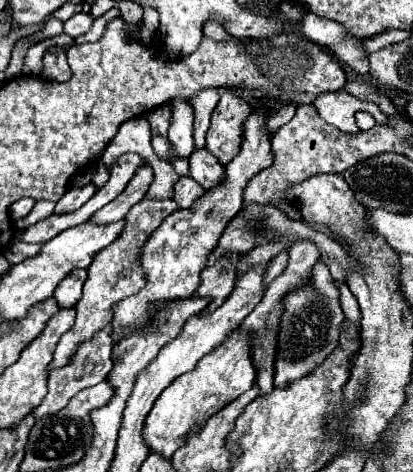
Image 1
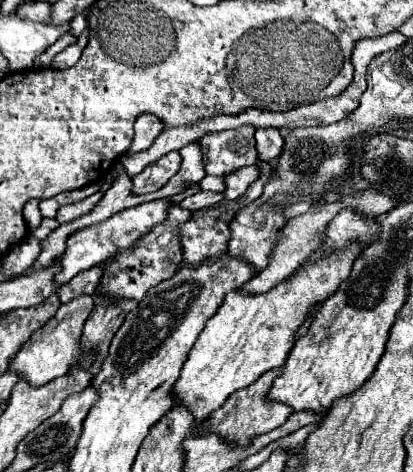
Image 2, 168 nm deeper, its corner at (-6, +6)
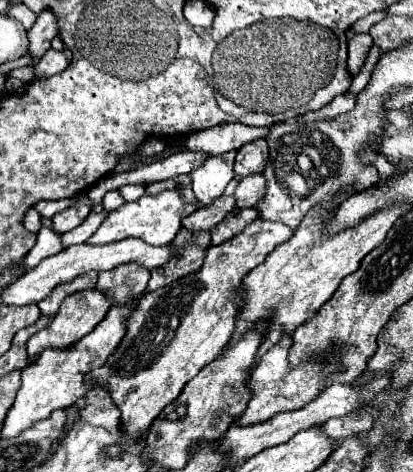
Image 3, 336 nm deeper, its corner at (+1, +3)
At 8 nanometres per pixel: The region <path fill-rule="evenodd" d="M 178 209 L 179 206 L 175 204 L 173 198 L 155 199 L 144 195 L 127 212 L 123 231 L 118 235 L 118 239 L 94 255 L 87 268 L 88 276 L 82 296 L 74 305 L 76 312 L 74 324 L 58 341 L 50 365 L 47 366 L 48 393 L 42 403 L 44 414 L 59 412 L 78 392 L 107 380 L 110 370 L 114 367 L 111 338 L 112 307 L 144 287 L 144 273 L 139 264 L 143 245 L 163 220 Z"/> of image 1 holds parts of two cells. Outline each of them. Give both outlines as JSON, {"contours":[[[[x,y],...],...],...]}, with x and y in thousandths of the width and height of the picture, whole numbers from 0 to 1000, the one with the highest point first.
{"contours":[[[[349,413],[339,426],[324,432],[322,441],[315,441],[286,506],[235,534],[211,568],[213,585],[201,606],[199,627],[179,646],[184,661],[179,686],[140,722],[121,773],[114,775],[116,792],[126,784],[153,780],[169,769],[196,729],[220,720],[220,714],[232,712],[242,699],[257,695],[257,689],[269,689],[276,644],[334,621],[349,608],[349,578],[337,559],[346,519],[363,496],[385,483],[395,466],[431,443],[433,436],[424,432],[419,419],[375,422],[358,413]]],[[[257,689],[257,695],[242,699],[232,712],[220,714],[220,720],[211,720],[189,735],[189,744],[182,746],[169,769],[153,780],[121,786],[114,799],[116,833],[102,854],[102,873],[107,877],[143,873],[148,864],[162,860],[172,843],[184,839],[189,831],[259,805],[266,784],[276,778],[271,739],[269,689]]]]}

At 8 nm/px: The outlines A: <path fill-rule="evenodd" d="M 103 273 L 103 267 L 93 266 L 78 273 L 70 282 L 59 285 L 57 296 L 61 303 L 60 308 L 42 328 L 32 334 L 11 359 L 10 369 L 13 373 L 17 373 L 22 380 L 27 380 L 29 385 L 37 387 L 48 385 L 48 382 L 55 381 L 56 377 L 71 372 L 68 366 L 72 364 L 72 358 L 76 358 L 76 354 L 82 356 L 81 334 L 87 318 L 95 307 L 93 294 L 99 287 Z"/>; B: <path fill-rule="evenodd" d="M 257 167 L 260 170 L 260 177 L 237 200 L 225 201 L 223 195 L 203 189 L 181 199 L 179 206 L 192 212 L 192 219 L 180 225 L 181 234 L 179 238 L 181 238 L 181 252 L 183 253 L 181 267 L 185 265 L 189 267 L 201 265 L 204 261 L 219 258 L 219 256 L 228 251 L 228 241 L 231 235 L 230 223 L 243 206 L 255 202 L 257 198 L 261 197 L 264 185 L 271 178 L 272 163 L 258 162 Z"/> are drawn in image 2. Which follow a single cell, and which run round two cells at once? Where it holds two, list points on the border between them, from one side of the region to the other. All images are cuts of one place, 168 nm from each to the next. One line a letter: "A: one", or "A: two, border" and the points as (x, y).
A: two, border (92, 295), (82, 294), (61, 304)
B: two, border (224, 201), (219, 201), (213, 206), (198, 209), (192, 213)

